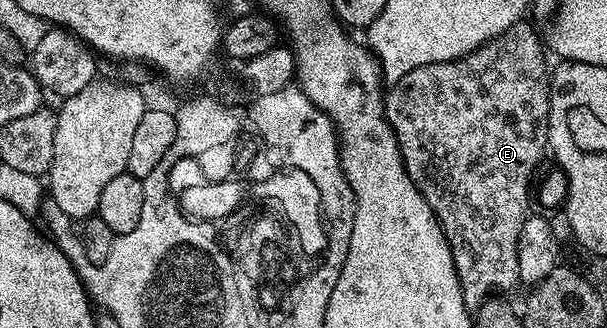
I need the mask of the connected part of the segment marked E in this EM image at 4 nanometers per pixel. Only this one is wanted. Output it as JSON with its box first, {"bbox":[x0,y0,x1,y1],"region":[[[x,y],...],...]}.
{"bbox":[385,20,551,308],"region":[[[522,20],[517,22],[511,28],[507,28],[507,32],[503,32],[498,38],[492,38],[490,42],[483,43],[479,49],[471,51],[471,53],[465,58],[456,58],[453,62],[440,62],[439,64],[423,64],[423,68],[415,68],[415,72],[407,72],[407,76],[403,76],[403,80],[399,80],[390,85],[385,94],[385,118],[389,122],[389,126],[395,132],[397,143],[401,146],[403,164],[407,168],[409,179],[419,188],[419,192],[427,200],[427,204],[431,204],[431,208],[435,212],[435,216],[439,220],[439,224],[447,236],[449,247],[451,248],[451,256],[455,260],[455,272],[461,281],[463,300],[465,301],[466,306],[470,308],[480,307],[485,301],[489,300],[491,296],[496,295],[498,292],[503,292],[499,290],[509,290],[513,285],[518,285],[518,283],[521,282],[521,277],[519,276],[519,252],[517,251],[519,232],[523,232],[523,224],[531,213],[531,183],[534,181],[534,179],[532,180],[533,173],[536,172],[537,165],[541,162],[541,157],[543,157],[544,154],[547,154],[547,147],[549,145],[549,79],[551,77],[551,66],[548,66],[548,64],[545,63],[546,47],[543,45],[542,35],[540,38],[540,36],[533,31],[532,24],[534,25],[534,23],[532,21],[529,21],[529,23],[528,21],[529,20]]]}

